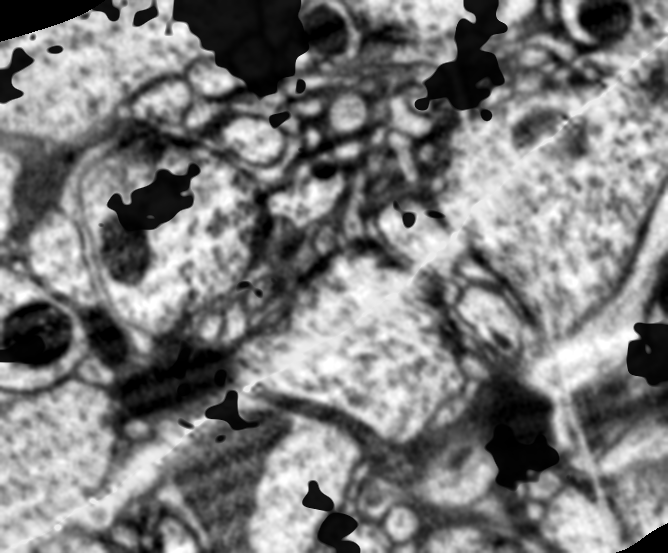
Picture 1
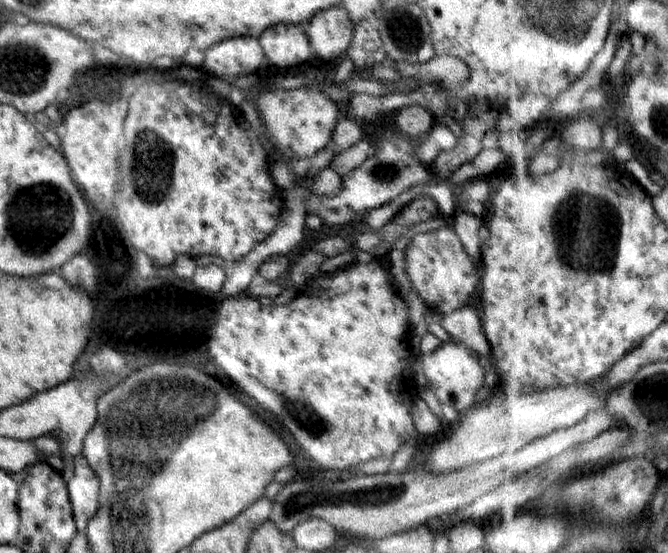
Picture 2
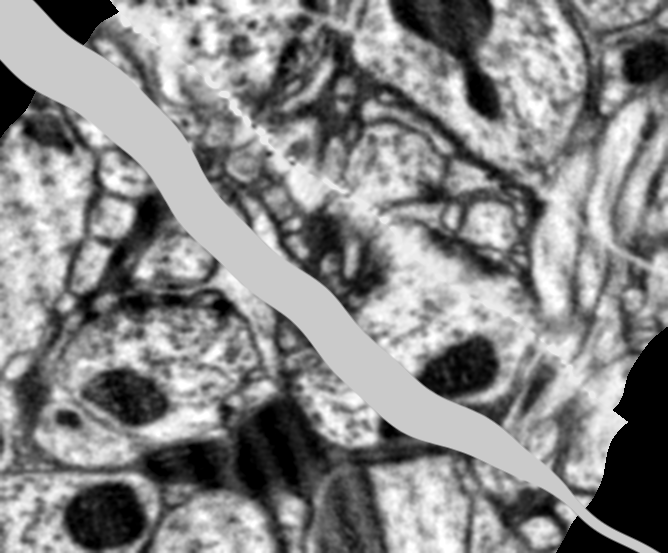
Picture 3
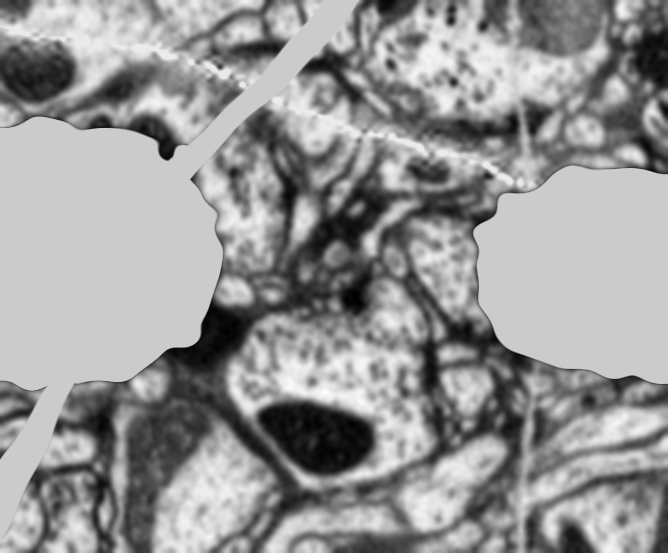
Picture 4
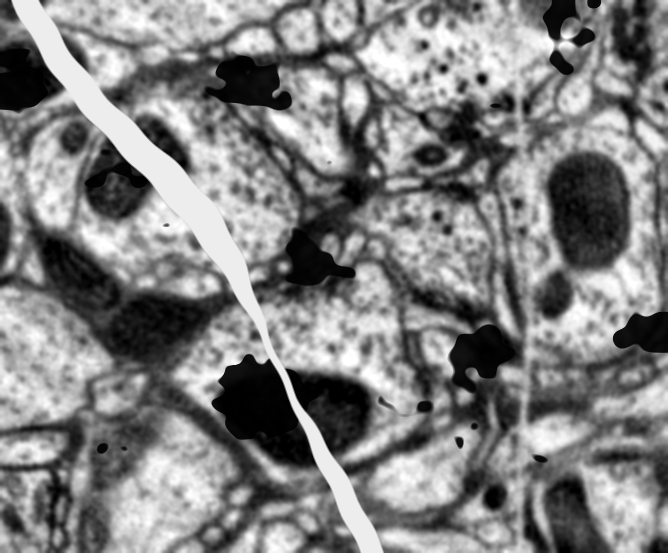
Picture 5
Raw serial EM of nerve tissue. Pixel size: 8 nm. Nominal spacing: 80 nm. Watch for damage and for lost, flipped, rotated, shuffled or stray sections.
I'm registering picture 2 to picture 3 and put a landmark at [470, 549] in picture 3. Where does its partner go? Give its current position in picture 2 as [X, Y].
[212, 531]

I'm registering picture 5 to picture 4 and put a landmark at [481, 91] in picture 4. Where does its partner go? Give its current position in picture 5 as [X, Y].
[483, 71]

